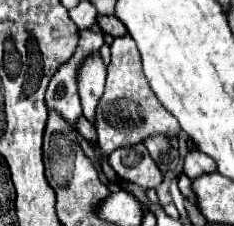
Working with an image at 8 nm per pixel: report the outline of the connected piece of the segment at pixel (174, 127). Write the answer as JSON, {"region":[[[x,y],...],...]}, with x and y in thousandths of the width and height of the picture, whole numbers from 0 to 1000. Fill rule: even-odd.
{"region":[[[551,155],[500,164],[474,199],[474,279],[457,314],[449,412],[432,420],[406,491],[406,571],[423,597],[423,642],[440,677],[483,677],[509,650],[585,642],[645,588],[697,588],[714,606],[765,597],[765,544],[714,482],[679,456],[662,412],[637,385],[637,358],[611,332],[594,226],[577,217],[577,181]]]}

